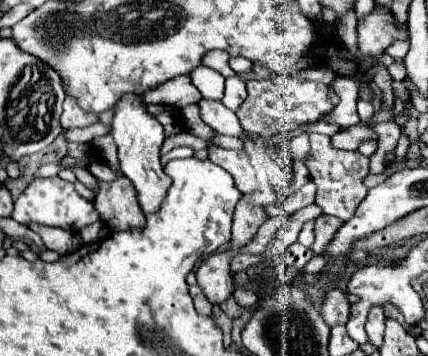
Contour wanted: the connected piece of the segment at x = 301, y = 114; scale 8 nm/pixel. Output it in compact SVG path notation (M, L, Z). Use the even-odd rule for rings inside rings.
M274 76L270 80L248 80L248 98L236 110L242 128L256 136L274 136L292 132L300 122L314 122L324 112L332 110L328 100L328 86L310 80L298 80L294 76Z

